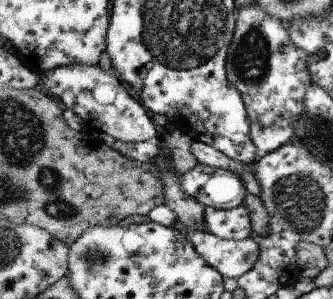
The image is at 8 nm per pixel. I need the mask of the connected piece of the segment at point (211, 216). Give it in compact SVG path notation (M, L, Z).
M243 204L228 210L206 207L204 215L207 232L221 239L242 240L254 236L249 213Z

